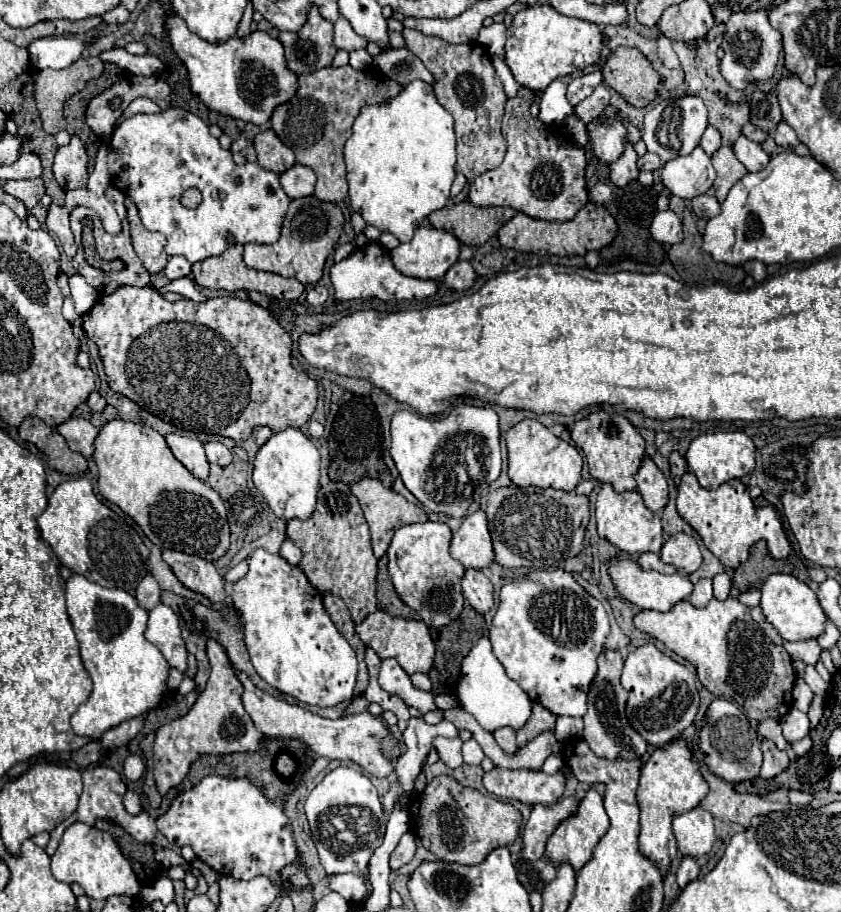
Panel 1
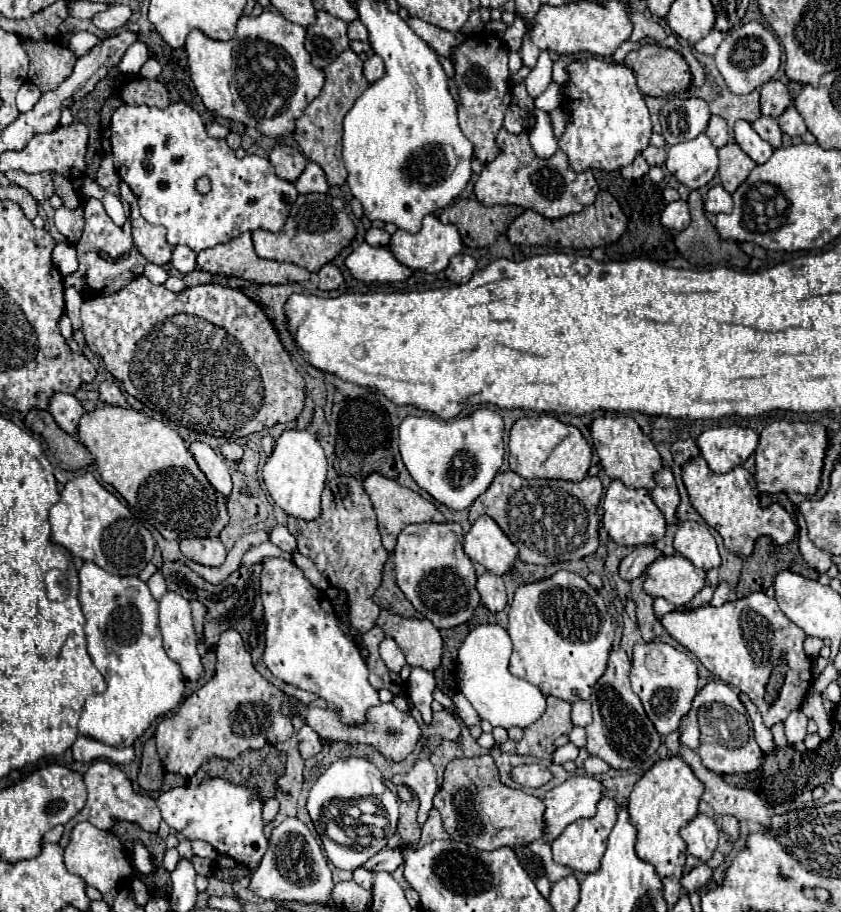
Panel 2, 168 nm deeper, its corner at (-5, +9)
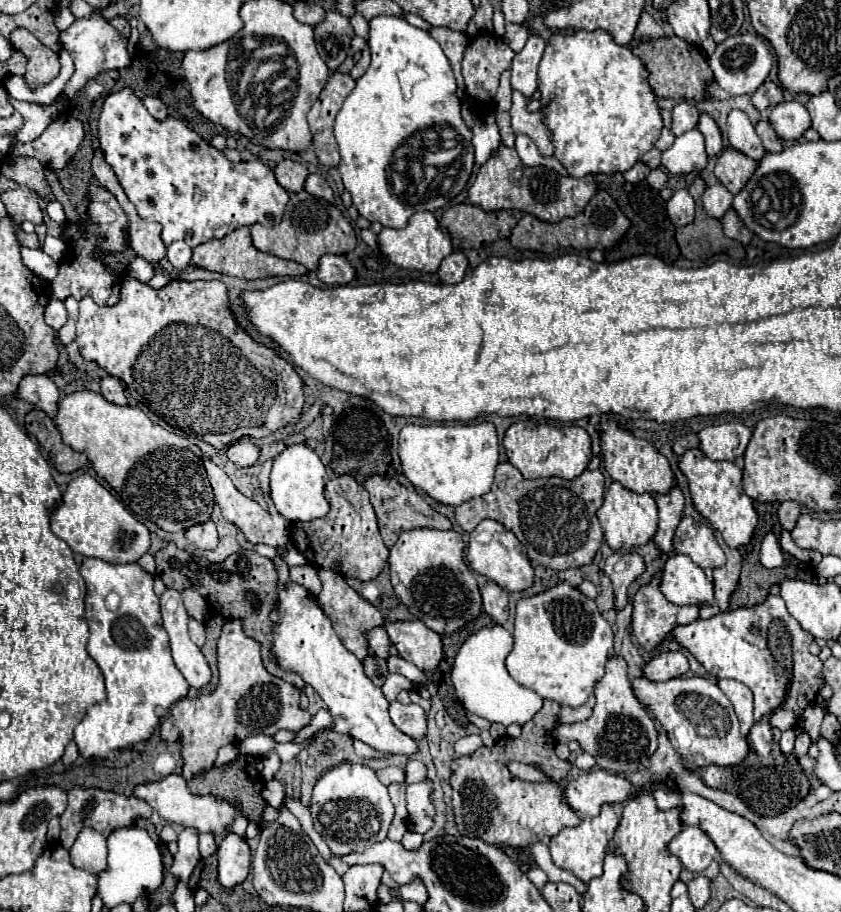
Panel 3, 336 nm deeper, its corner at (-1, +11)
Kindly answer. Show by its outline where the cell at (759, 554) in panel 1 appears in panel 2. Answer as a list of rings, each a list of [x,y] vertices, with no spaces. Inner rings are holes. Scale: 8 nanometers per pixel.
[[[761,536],[755,542],[755,550],[753,554],[747,558],[743,572],[735,588],[737,598],[743,598],[749,595],[749,592],[765,592],[773,582],[775,574],[779,574],[781,570],[793,570],[797,574],[803,576],[813,576],[817,578],[819,574],[803,562],[801,554],[799,554],[799,546],[797,542],[789,542],[785,546],[777,546],[775,542],[771,542],[768,536]]]

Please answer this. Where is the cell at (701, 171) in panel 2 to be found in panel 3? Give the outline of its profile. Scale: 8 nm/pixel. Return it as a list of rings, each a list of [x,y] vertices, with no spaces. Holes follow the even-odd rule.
[[[695,128],[675,138],[673,146],[663,152],[663,166],[671,174],[701,172],[707,166],[707,152],[703,134]]]

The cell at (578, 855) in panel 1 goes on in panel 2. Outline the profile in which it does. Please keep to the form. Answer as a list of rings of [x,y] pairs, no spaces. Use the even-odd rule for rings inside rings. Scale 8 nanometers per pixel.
[[[601,798],[599,806],[597,806],[597,816],[593,818],[581,818],[573,824],[569,824],[559,838],[555,838],[551,842],[553,848],[553,860],[557,864],[569,866],[571,870],[583,872],[583,874],[591,874],[599,870],[599,862],[605,854],[605,846],[607,846],[607,836],[611,832],[611,828],[617,822],[617,804],[611,798]]]

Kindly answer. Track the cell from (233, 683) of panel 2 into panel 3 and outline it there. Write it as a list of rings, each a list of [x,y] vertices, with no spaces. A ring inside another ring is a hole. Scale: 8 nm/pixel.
[[[241,620],[225,622],[217,646],[217,688],[213,692],[199,692],[195,698],[181,698],[171,706],[169,716],[159,726],[161,740],[181,742],[185,780],[213,768],[217,752],[225,744],[239,744],[247,736],[257,734],[275,736],[281,728],[299,730],[311,722],[311,714],[299,708],[299,690],[263,668],[259,644],[243,634]]]

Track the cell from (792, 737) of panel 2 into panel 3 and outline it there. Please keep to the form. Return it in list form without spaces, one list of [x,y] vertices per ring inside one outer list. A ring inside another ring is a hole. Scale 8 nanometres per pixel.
[[[789,728],[783,732],[781,740],[779,740],[779,746],[781,746],[781,752],[783,754],[791,754],[793,752],[793,744],[795,744],[795,728]]]

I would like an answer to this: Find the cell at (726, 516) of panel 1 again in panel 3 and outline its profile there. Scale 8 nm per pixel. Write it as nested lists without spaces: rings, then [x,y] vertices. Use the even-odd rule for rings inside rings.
[[[699,448],[685,452],[679,458],[679,468],[689,482],[693,506],[715,530],[721,532],[725,544],[729,548],[739,548],[739,546],[749,544],[755,532],[755,526],[759,522],[759,516],[753,508],[753,500],[743,492],[741,468],[735,466],[733,462],[713,462]]]

